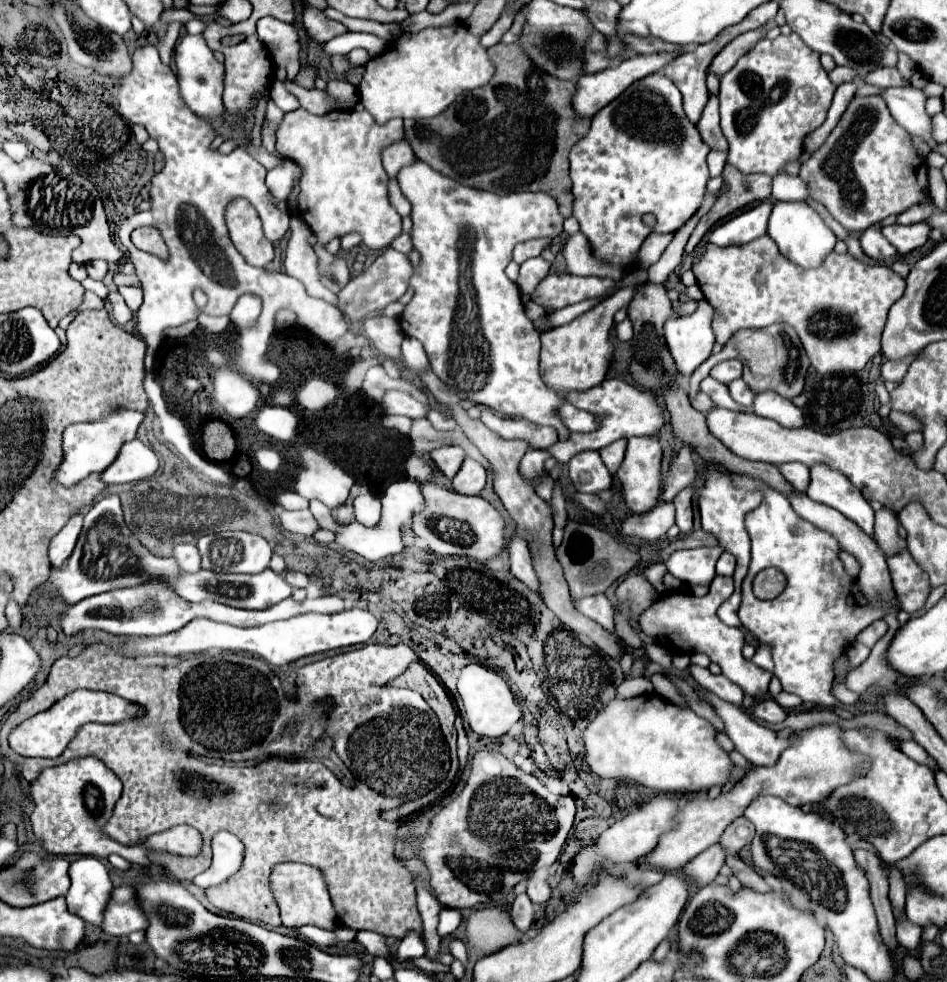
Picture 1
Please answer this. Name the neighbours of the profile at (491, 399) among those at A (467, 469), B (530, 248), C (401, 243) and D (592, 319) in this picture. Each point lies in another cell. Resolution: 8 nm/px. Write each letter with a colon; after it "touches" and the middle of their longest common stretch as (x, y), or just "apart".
A: apart
B: touches (525, 241)
C: touches (411, 241)
D: touches (540, 370)

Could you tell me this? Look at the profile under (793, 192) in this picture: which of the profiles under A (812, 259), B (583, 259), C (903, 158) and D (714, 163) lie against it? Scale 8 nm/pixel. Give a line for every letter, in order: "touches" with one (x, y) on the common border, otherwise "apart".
A: touches (789, 200)
B: apart
C: touches (804, 183)
D: apart

